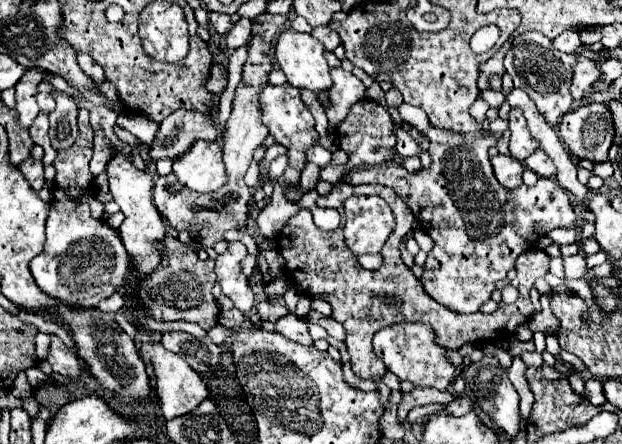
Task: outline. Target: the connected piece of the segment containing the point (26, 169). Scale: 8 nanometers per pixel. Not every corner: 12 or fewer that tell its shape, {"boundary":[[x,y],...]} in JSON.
{"boundary":[[27,158],[19,164],[23,178],[35,192],[43,188],[43,162]]}

